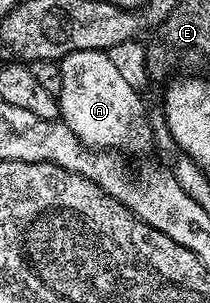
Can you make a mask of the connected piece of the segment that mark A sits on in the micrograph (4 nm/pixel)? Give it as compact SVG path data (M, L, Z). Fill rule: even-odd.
M75 50L66 55L65 58L59 59L60 71L62 72L62 88L58 95L60 103L60 118L70 128L70 132L74 132L74 136L78 136L78 140L82 140L86 146L93 148L103 148L109 152L121 152L125 150L128 154L140 154L149 145L153 145L154 139L152 137L152 127L150 125L149 111L144 111L144 102L142 99L141 91L130 88L130 84L126 84L126 79L123 78L118 72L118 68L114 68L114 60L110 60L107 52L102 50Z

